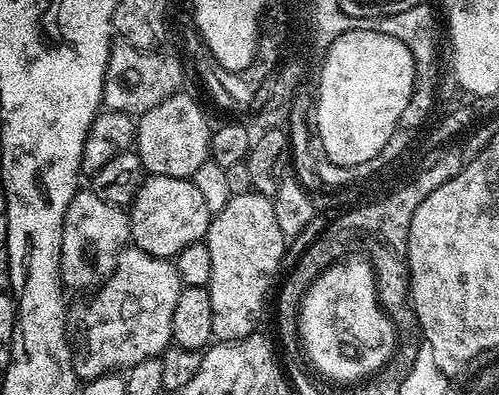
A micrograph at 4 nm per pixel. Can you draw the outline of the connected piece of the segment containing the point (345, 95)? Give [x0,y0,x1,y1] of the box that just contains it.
[314,30,414,167]

